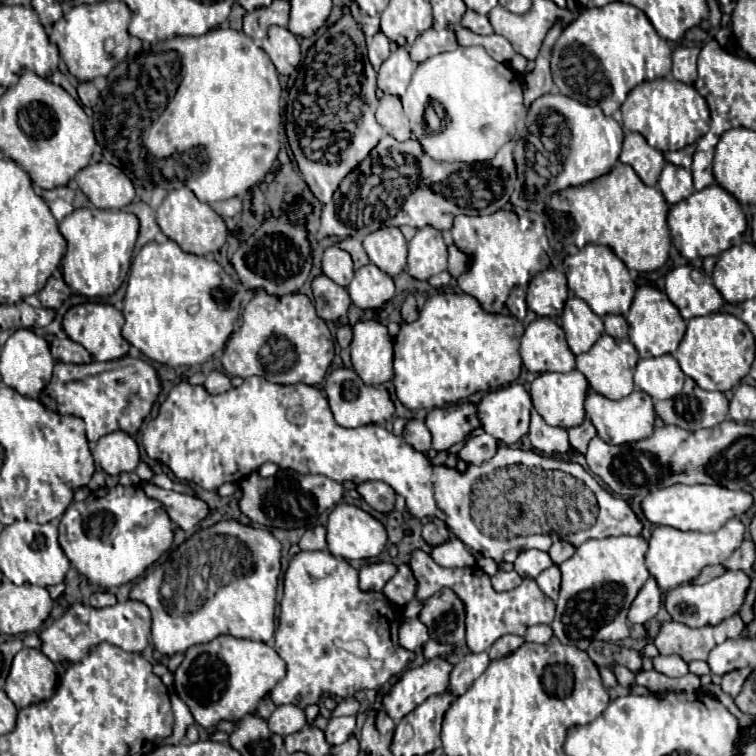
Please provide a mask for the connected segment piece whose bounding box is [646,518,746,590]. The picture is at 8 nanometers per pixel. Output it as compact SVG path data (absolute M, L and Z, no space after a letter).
M738 518L728 520L718 532L704 534L704 532L682 532L670 526L656 526L650 540L648 540L648 552L646 552L646 568L656 578L658 588L670 590L680 584L686 584L694 580L704 566L710 564L722 564L744 540L744 524Z

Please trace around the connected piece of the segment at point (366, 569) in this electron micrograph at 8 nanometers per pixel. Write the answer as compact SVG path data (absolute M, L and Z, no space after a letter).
M378 562L378 564L366 564L358 572L358 584L364 592L370 590L382 590L384 584L396 574L396 566L390 562Z

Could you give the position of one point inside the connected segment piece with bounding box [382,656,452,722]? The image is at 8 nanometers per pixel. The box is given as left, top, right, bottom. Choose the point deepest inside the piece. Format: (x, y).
(416, 684)

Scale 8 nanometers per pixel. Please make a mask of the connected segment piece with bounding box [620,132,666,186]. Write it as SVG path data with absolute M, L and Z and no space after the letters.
M630 132L624 138L620 162L630 164L636 170L636 174L642 178L644 184L656 186L658 184L658 176L660 176L662 166L664 166L666 160L664 160L660 150L652 148L650 144L646 144L642 134Z

